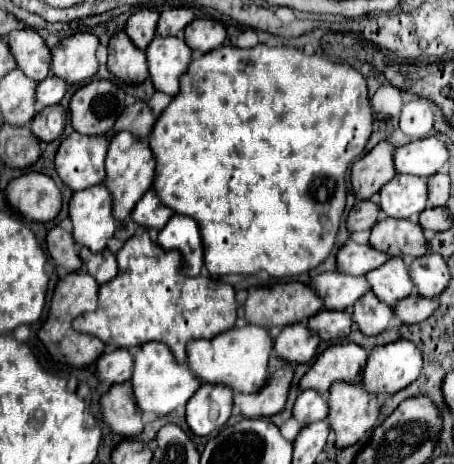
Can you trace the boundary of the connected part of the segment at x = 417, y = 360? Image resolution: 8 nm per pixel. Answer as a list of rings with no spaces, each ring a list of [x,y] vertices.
[[[408,339],[382,345],[368,357],[362,385],[370,393],[394,395],[418,379],[422,363],[422,351]]]

